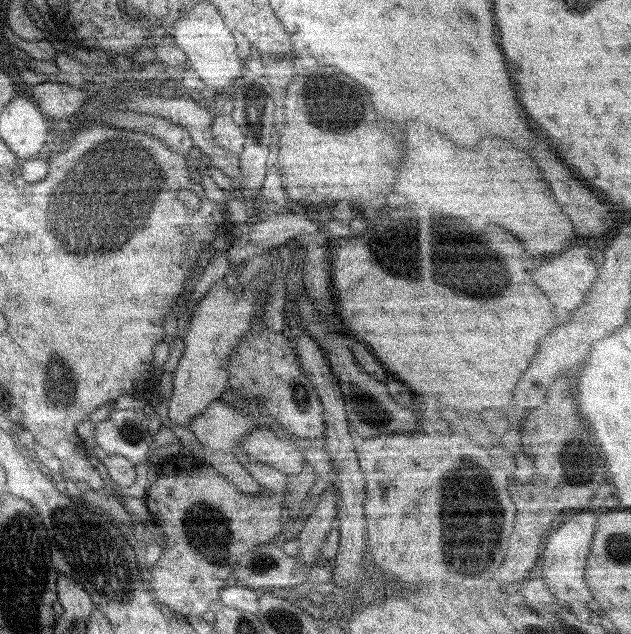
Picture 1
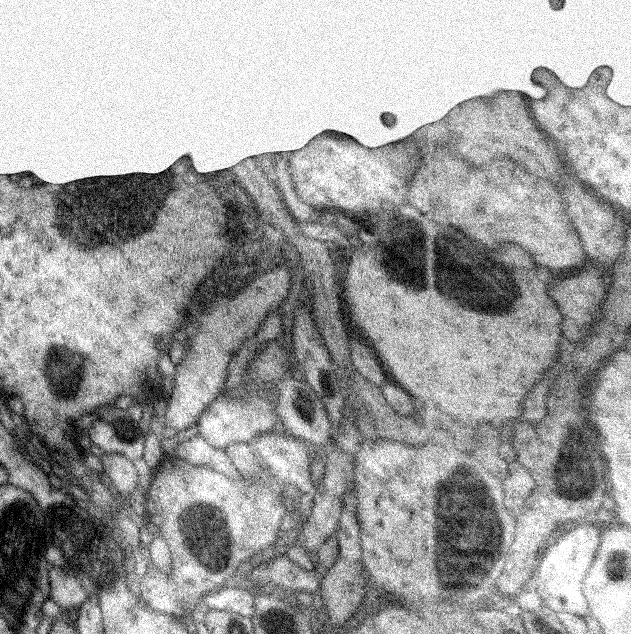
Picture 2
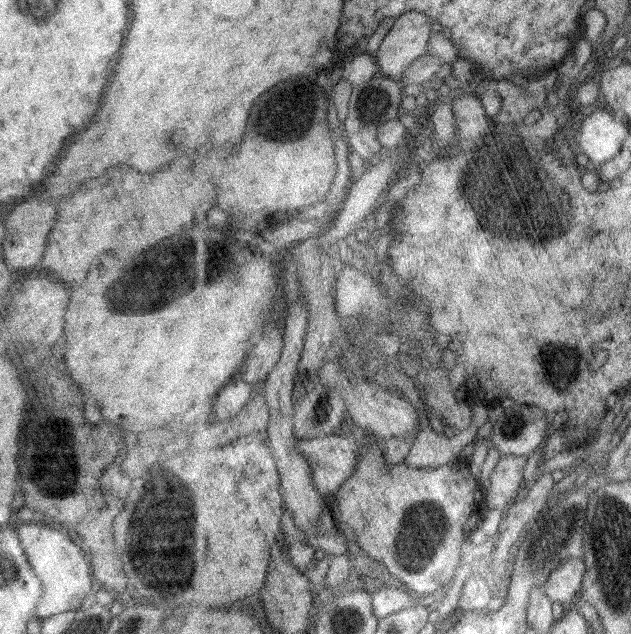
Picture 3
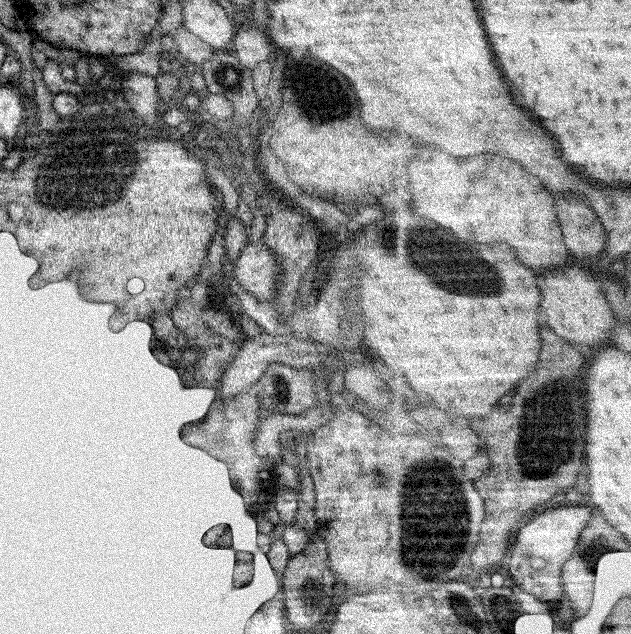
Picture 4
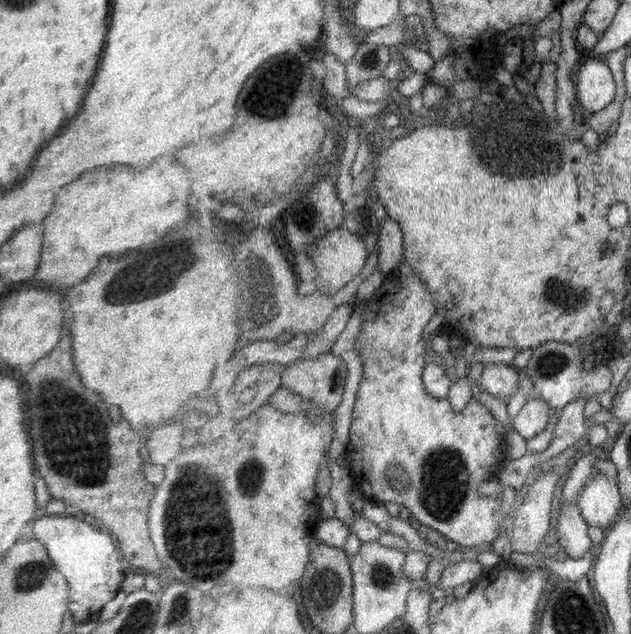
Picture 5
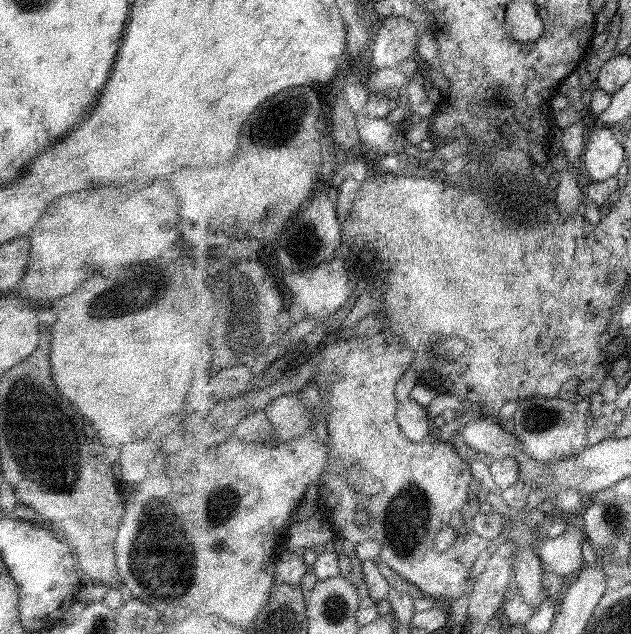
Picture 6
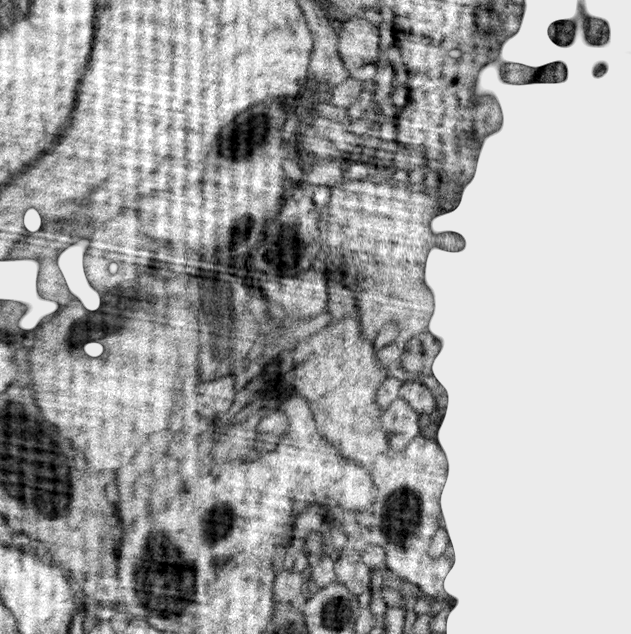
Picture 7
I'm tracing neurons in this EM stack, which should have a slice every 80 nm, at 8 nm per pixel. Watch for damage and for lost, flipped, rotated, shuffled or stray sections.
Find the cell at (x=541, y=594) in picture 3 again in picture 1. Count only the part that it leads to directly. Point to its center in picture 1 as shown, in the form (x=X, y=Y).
(x=98, y=631)

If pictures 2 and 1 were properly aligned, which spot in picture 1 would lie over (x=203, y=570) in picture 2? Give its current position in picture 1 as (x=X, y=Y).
(x=209, y=568)

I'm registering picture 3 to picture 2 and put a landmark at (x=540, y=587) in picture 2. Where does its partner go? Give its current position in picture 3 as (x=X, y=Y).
(x=90, y=587)

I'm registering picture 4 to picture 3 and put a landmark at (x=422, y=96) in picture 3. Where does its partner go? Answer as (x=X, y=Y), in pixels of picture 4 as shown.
(x=182, y=70)

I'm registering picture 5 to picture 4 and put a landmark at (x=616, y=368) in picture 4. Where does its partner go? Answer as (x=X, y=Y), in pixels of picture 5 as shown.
(x=3, y=384)

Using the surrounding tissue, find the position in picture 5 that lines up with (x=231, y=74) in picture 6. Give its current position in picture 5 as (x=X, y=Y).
(x=218, y=50)

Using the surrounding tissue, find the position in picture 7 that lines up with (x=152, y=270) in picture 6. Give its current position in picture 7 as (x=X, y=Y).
(x=133, y=290)

